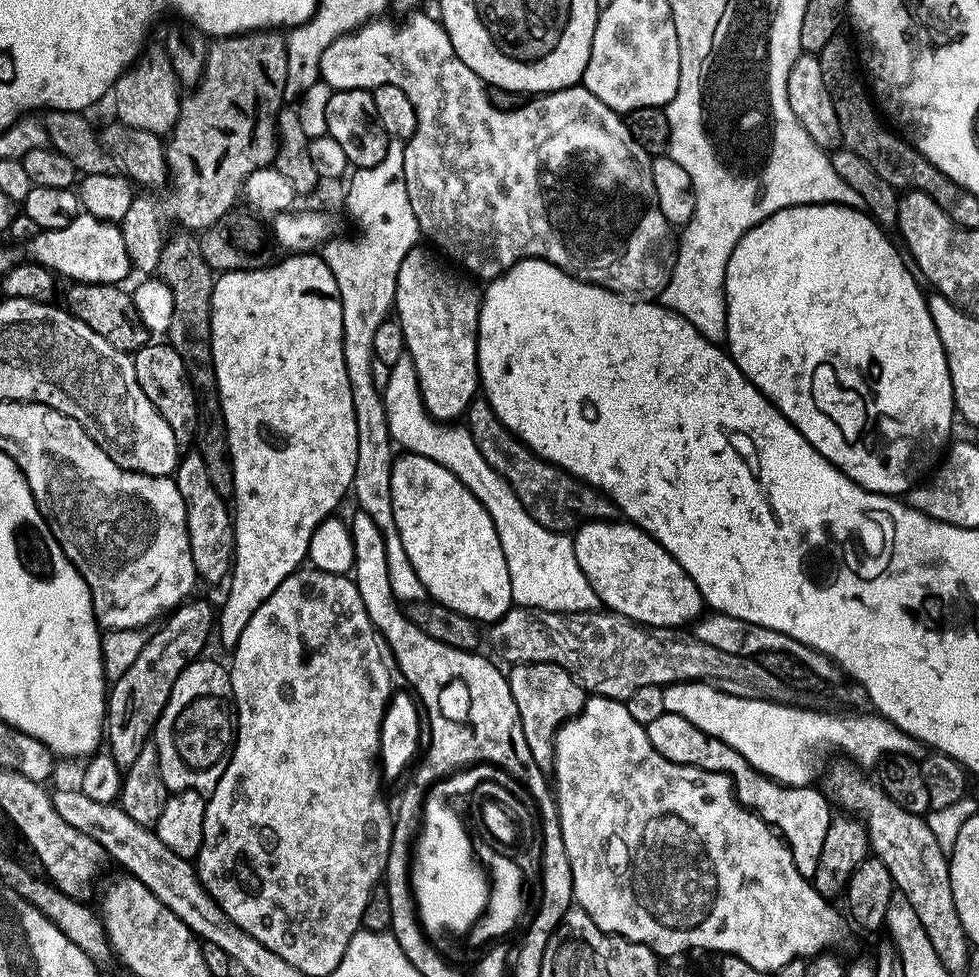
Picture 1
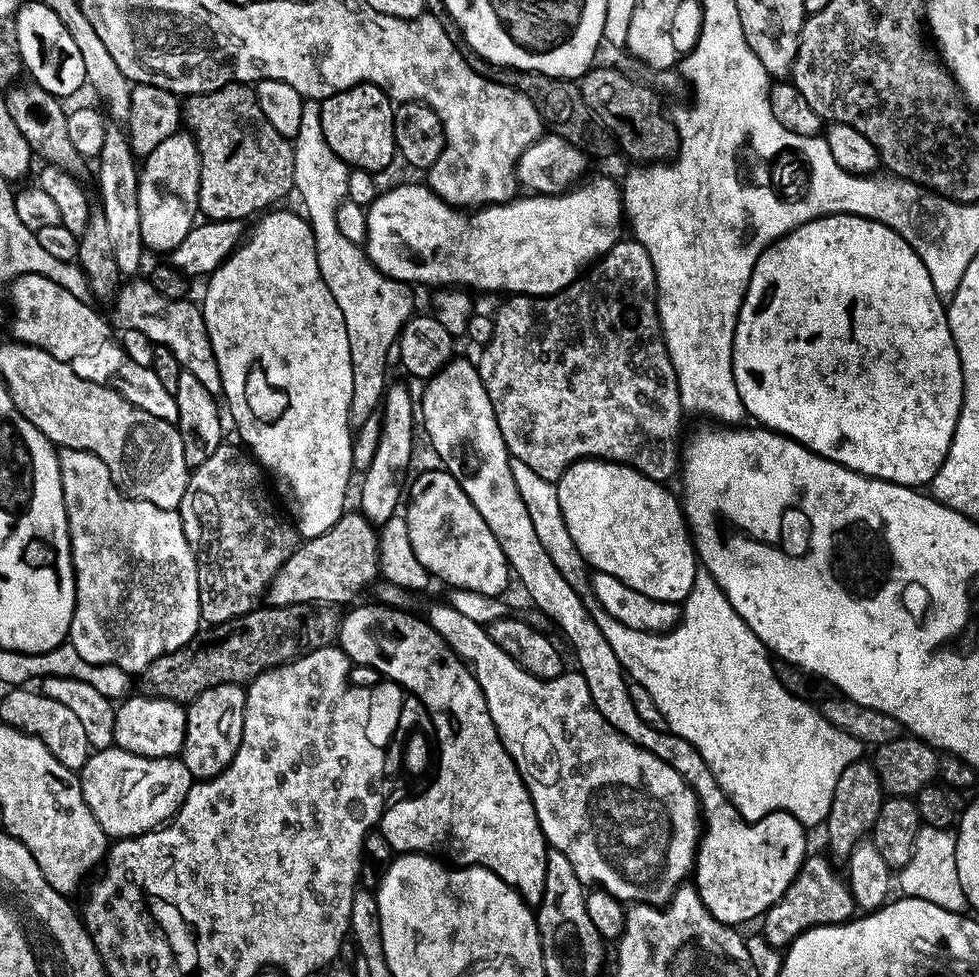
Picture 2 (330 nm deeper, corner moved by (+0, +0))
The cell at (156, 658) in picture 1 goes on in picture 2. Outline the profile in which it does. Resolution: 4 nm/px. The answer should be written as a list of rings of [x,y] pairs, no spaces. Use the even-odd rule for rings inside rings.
[[[359,510],[345,511],[326,534],[304,540],[286,560],[266,593],[271,607],[295,604],[351,605],[355,596],[371,589],[380,576],[380,537],[377,525],[371,524]]]

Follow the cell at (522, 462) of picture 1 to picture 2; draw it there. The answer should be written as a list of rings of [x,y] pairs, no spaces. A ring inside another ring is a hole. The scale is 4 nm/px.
[[[622,238],[612,249],[601,256],[595,265],[585,271],[583,277],[566,286],[553,296],[526,296],[512,294],[494,315],[492,336],[487,344],[479,349],[478,367],[480,377],[486,386],[486,394],[494,406],[494,418],[498,418],[498,430],[502,430],[502,438],[508,447],[508,455],[518,462],[526,462],[538,478],[546,478],[553,482],[571,464],[580,460],[613,460],[615,464],[625,464],[646,478],[668,482],[672,475],[677,475],[682,464],[682,436],[680,440],[680,419],[686,416],[684,407],[680,405],[680,391],[676,381],[674,362],[668,353],[664,341],[664,331],[660,329],[660,311],[656,305],[656,275],[654,262],[650,262],[650,254],[646,246],[642,246],[634,238]]]

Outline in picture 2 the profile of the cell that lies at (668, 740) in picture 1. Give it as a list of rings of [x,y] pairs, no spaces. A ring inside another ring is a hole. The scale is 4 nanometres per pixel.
[[[453,358],[446,366],[442,366],[442,370],[435,372],[423,388],[424,393],[418,396],[418,416],[421,421],[424,419],[424,432],[428,435],[433,450],[440,455],[440,460],[444,463],[441,465],[460,483],[474,510],[482,514],[482,522],[490,526],[490,534],[494,534],[498,546],[502,546],[502,554],[509,569],[514,573],[515,579],[516,576],[520,579],[520,584],[524,587],[525,594],[532,599],[533,606],[541,608],[568,639],[568,644],[576,655],[575,667],[586,678],[586,686],[590,686],[590,698],[598,714],[602,714],[602,718],[606,718],[606,722],[610,722],[610,726],[614,726],[618,734],[622,734],[642,750],[654,754],[654,758],[666,762],[666,766],[678,770],[678,774],[682,774],[684,781],[694,790],[702,817],[702,835],[696,849],[694,865],[694,887],[700,901],[706,906],[708,913],[723,924],[741,926],[740,924],[747,920],[759,921],[764,913],[769,912],[780,901],[782,894],[786,894],[786,890],[800,873],[800,868],[810,852],[809,829],[789,812],[772,812],[766,818],[751,822],[743,820],[731,798],[724,793],[722,786],[718,786],[718,778],[714,778],[710,766],[706,766],[702,754],[694,745],[673,732],[659,732],[642,722],[638,710],[634,710],[634,702],[630,702],[628,680],[622,671],[622,665],[618,662],[610,642],[606,642],[606,634],[598,630],[598,622],[593,618],[589,605],[584,605],[585,597],[577,592],[574,586],[570,586],[566,578],[562,578],[558,566],[554,566],[550,554],[546,554],[546,546],[538,542],[538,533],[534,531],[530,510],[526,510],[526,502],[522,502],[522,494],[518,494],[518,486],[514,486],[508,447],[502,438],[502,430],[498,430],[498,418],[494,418],[494,406],[486,394],[479,367],[473,361],[471,364],[468,360]]]

